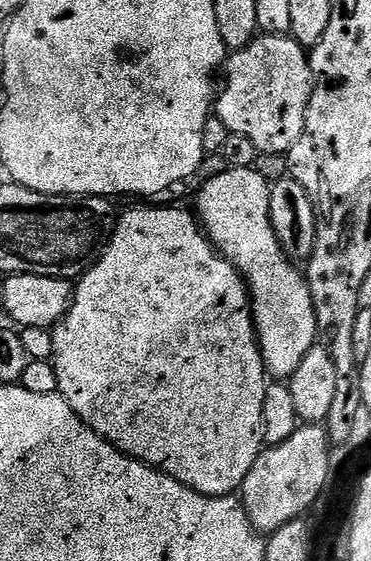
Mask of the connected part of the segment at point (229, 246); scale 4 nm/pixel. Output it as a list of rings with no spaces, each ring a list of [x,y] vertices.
[[[225,168],[222,174],[217,174],[214,178],[209,178],[202,184],[201,191],[197,194],[197,210],[195,209],[195,214],[215,249],[241,273],[242,278],[245,279],[245,285],[249,288],[249,300],[253,307],[253,326],[257,330],[257,343],[263,356],[266,375],[273,380],[287,380],[293,375],[295,368],[299,368],[299,363],[303,361],[303,356],[307,356],[307,352],[311,347],[318,345],[319,339],[317,337],[317,325],[315,324],[315,304],[311,304],[309,281],[305,279],[304,273],[283,252],[283,248],[275,236],[275,228],[269,219],[269,213],[271,212],[270,189],[271,183],[263,180],[263,176],[259,176],[257,170],[252,168]]]

